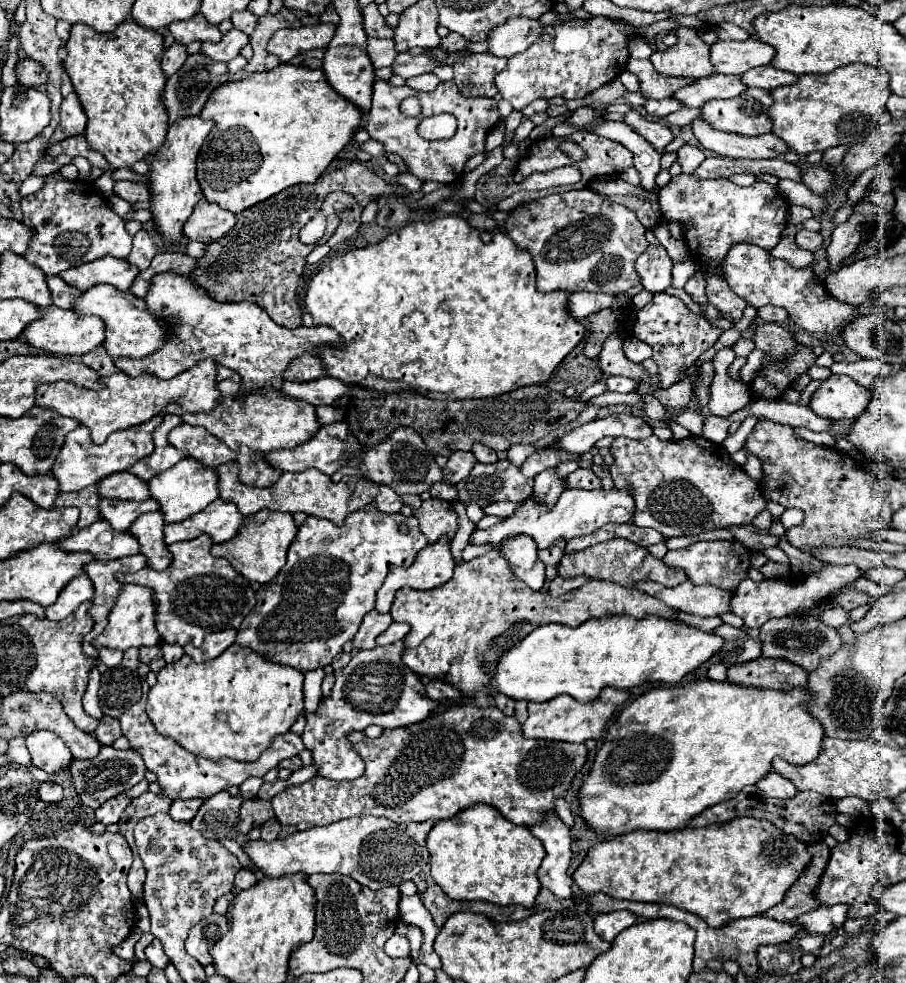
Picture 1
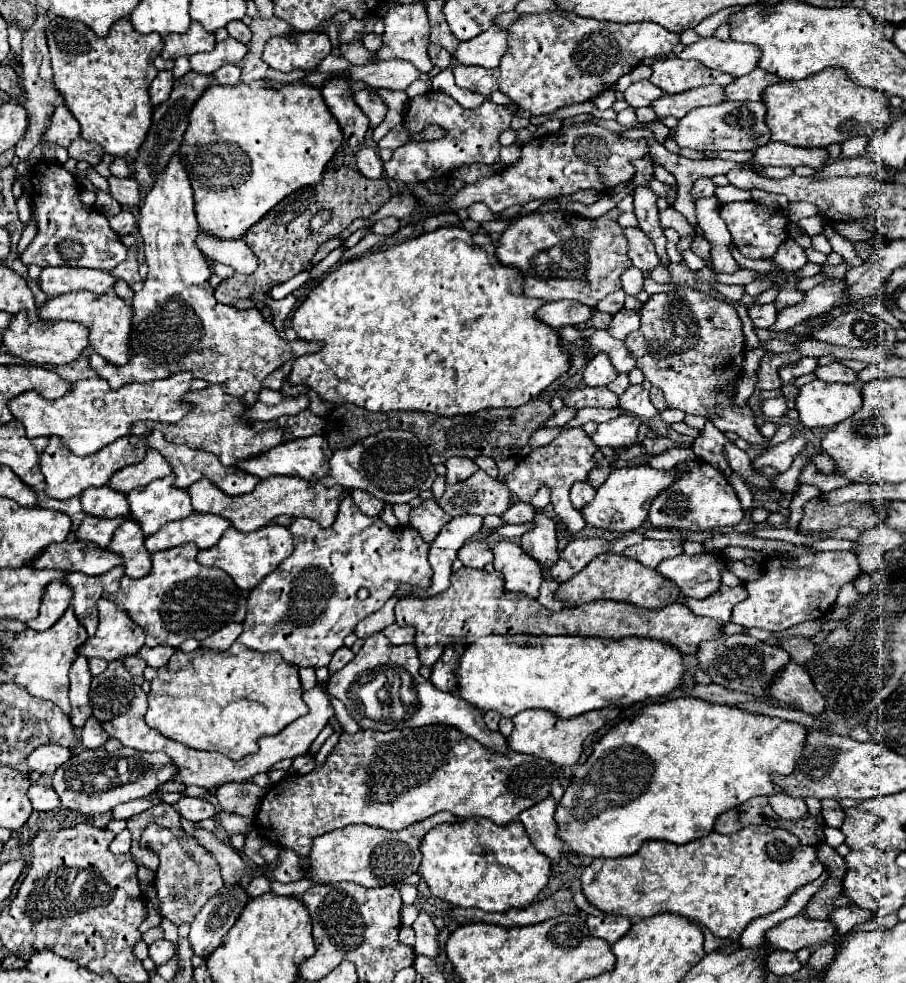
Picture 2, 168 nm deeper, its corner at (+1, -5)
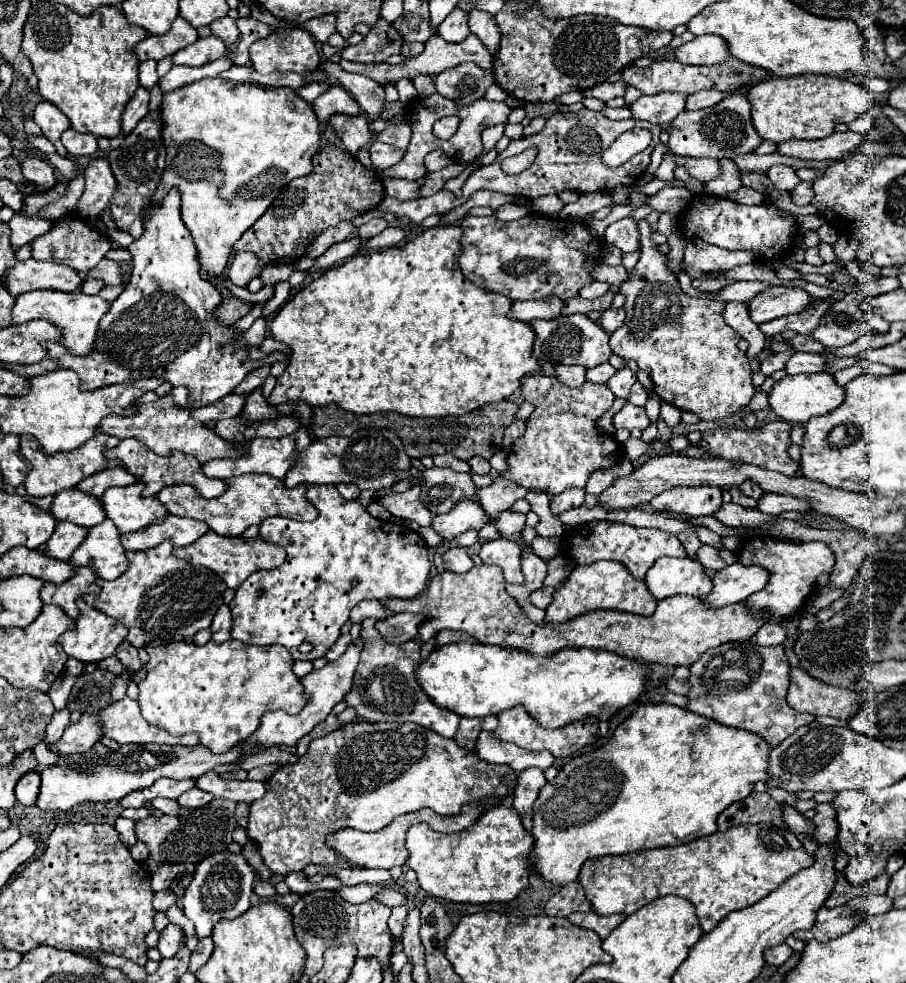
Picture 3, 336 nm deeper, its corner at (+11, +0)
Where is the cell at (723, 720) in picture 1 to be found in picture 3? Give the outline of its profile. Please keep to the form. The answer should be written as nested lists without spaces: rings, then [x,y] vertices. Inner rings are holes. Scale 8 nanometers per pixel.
[[[658,703],[658,705],[640,705],[636,709],[636,713],[632,717],[628,717],[612,735],[612,739],[590,751],[584,753],[576,759],[572,759],[570,763],[566,763],[562,767],[562,771],[556,775],[556,779],[548,781],[538,795],[538,801],[534,803],[532,809],[532,837],[534,837],[534,849],[528,857],[530,861],[530,869],[534,873],[538,873],[542,879],[554,883],[554,885],[568,885],[572,881],[578,879],[580,869],[584,865],[586,859],[592,857],[604,857],[604,855],[626,855],[626,853],[636,853],[636,851],[646,851],[646,849],[658,849],[658,847],[678,847],[682,843],[688,843],[692,839],[698,837],[706,837],[716,833],[716,817],[734,801],[744,799],[746,795],[750,795],[752,787],[756,781],[766,781],[768,779],[768,753],[770,747],[766,745],[766,741],[762,741],[760,735],[744,731],[744,729],[730,729],[726,725],[720,725],[716,721],[710,721],[706,717],[700,717],[696,713],[690,713],[688,709],[676,707],[676,705],[666,705],[666,703]]]

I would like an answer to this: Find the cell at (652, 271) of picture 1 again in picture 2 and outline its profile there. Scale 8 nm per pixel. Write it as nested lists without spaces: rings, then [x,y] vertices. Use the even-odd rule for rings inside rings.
[[[624,228],[624,232],[626,232],[626,238],[628,238],[632,264],[642,270],[644,278],[648,278],[648,270],[662,266],[660,256],[656,254],[652,240],[640,228]]]

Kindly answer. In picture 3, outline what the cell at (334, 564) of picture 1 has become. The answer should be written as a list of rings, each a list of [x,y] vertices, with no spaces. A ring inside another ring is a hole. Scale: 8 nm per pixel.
[[[312,485],[306,491],[306,499],[316,505],[318,519],[302,523],[284,517],[268,517],[260,523],[260,539],[282,547],[286,551],[286,561],[282,567],[272,571],[252,573],[236,589],[230,611],[234,619],[232,639],[248,645],[282,645],[290,651],[292,659],[314,661],[324,657],[324,653],[334,645],[340,637],[340,627],[348,621],[350,609],[354,609],[362,599],[412,599],[422,593],[430,573],[430,559],[424,545],[426,541],[420,533],[412,531],[404,523],[372,521],[372,515],[360,505],[360,501],[346,501],[334,485]],[[304,641],[312,645],[310,653],[298,651]]]

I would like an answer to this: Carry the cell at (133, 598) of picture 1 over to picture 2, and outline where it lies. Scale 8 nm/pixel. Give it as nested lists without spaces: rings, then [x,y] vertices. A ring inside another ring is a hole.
[[[108,598],[98,600],[98,612],[98,630],[94,638],[78,648],[78,654],[86,658],[104,658],[108,662],[138,654],[144,646],[144,632],[140,626],[136,626],[136,622],[132,622],[132,618]]]

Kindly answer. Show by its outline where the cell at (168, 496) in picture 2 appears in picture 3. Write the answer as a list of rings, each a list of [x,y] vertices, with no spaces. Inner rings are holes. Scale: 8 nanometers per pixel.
[[[142,483],[112,487],[100,497],[106,517],[120,533],[134,533],[166,515],[164,505],[156,497],[142,497],[142,489]]]

